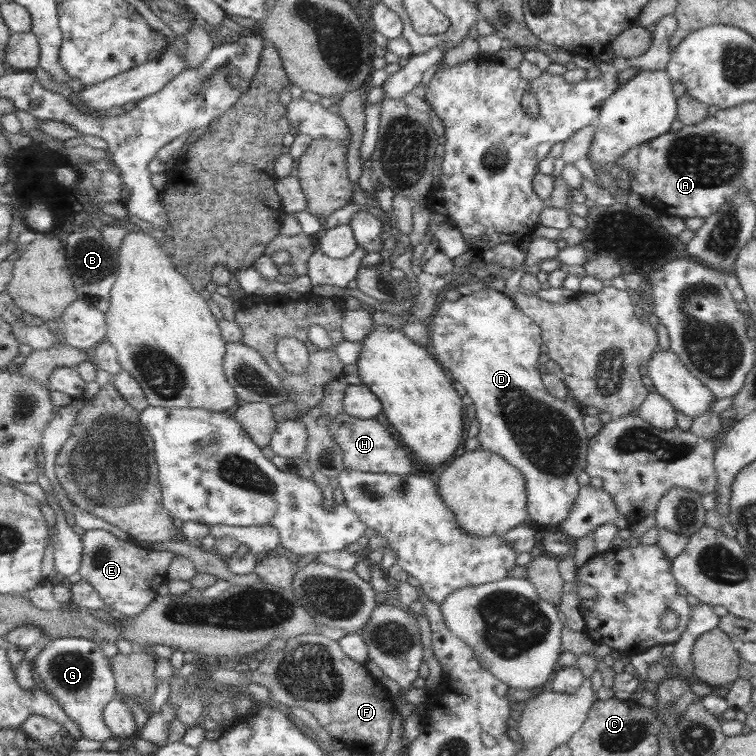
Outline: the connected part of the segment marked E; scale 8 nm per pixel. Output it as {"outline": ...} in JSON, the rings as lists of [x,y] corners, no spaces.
{"outline":[[[89,529],[82,534],[84,553],[80,576],[87,579],[99,592],[100,597],[110,606],[113,613],[121,617],[134,617],[149,607],[152,600],[159,596],[158,590],[167,572],[159,572],[159,566],[170,567],[173,559],[179,555],[171,551],[159,551],[137,545],[135,541],[120,540],[107,530]]]}

